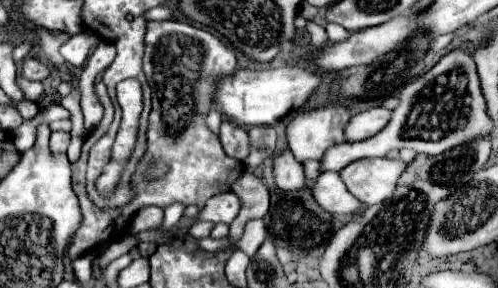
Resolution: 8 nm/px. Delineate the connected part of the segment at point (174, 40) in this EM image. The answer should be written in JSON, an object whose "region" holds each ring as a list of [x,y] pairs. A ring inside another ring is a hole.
{"region":[[[181,21],[147,23],[143,71],[153,91],[153,101],[151,101],[153,111],[149,115],[149,131],[147,131],[147,155],[141,157],[139,171],[133,175],[131,181],[135,191],[133,199],[125,207],[113,211],[101,211],[93,207],[93,201],[89,201],[85,191],[87,153],[105,135],[105,131],[109,131],[115,110],[105,84],[102,81],[95,83],[95,91],[101,105],[105,107],[105,115],[99,127],[87,135],[81,157],[75,163],[71,163],[73,191],[79,197],[81,215],[83,215],[81,227],[75,231],[67,249],[71,261],[87,251],[93,251],[93,247],[99,247],[99,243],[109,243],[111,239],[121,237],[129,219],[141,207],[155,205],[165,209],[171,203],[179,201],[185,205],[197,205],[201,209],[209,197],[231,189],[231,183],[243,173],[243,165],[241,161],[225,155],[219,137],[205,127],[205,115],[211,109],[211,93],[213,93],[215,77],[231,75],[235,71],[235,63],[237,63],[235,51],[203,29],[197,29]],[[153,161],[165,161],[169,165],[169,173],[155,181],[145,181],[143,173]]]}

